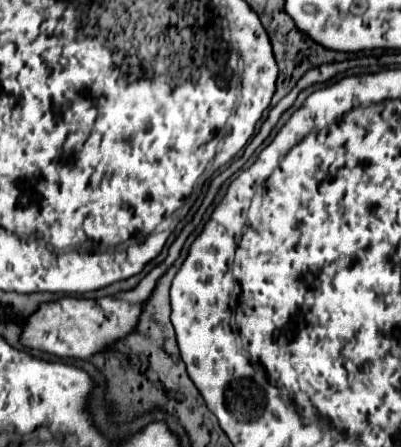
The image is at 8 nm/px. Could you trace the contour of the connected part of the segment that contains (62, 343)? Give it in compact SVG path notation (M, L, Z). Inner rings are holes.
M341 61L341 63L323 63L323 65L317 67L315 73L313 73L313 69L309 69L309 71L297 81L297 85L293 87L293 91L291 91L287 97L283 97L283 99L269 111L267 119L261 123L259 133L251 139L251 143L247 144L243 155L239 158L235 158L237 161L234 161L227 170L212 179L201 206L193 215L191 222L184 227L175 241L171 243L167 257L165 257L157 267L153 267L153 269L137 283L135 289L131 289L131 291L121 291L121 293L117 293L117 295L101 297L101 299L61 297L61 299L57 299L57 301L45 303L43 307L39 307L39 311L35 311L35 315L29 317L27 323L23 325L21 345L23 345L25 349L37 349L37 351L43 351L43 353L61 357L61 359L87 359L87 357L91 357L93 353L97 353L97 351L101 351L103 347L107 347L109 343L113 343L113 341L117 341L119 337L125 337L129 331L133 331L133 329L135 329L135 323L137 323L137 319L139 319L139 313L141 313L141 305L143 305L143 303L149 299L149 295L153 293L157 279L159 279L159 277L173 265L173 261L179 257L181 247L183 247L187 237L199 226L203 215L209 205L214 202L223 183L237 172L241 165L244 165L251 158L258 146L264 142L265 137L271 133L273 125L275 125L277 119L281 117L281 113L293 105L293 101L295 101L295 97L299 95L299 91L303 91L305 87L309 87L309 85L313 85L313 83L323 83L323 81L327 81L327 79L335 77L337 73L345 71L347 67L349 67L347 61Z

